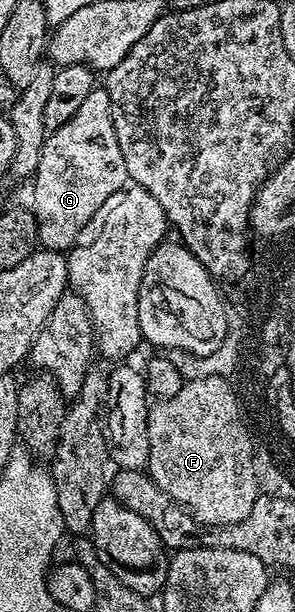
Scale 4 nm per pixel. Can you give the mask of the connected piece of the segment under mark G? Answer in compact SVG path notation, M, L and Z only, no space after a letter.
M97 87L81 103L81 108L69 123L50 130L47 142L41 151L41 163L37 163L33 174L35 186L31 189L30 208L35 215L39 228L39 245L45 249L67 251L80 240L79 232L90 226L91 220L97 215L101 203L109 199L117 191L121 191L129 181L125 159L121 155L121 147L117 143L117 131L113 127L111 100L106 88Z

